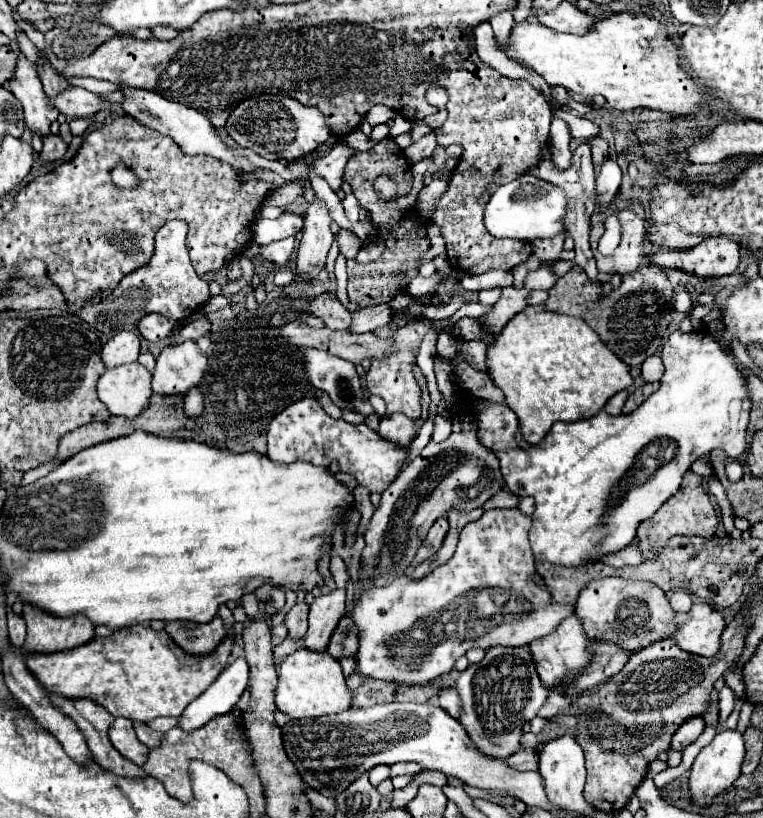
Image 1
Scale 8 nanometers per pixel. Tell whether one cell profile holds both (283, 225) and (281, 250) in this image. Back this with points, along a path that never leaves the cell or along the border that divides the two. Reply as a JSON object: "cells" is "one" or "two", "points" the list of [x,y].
{"cells":"two","points":[[260,245],[269,245],[273,242],[284,240],[290,236],[295,236]]}

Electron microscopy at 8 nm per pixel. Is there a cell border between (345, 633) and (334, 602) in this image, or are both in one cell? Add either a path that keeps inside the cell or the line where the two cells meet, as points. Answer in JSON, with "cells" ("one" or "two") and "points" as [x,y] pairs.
{"cells":"two","points":[[326,651],[328,649],[329,643],[331,642],[332,634],[334,633],[334,630],[338,627],[339,621],[347,614]]}

